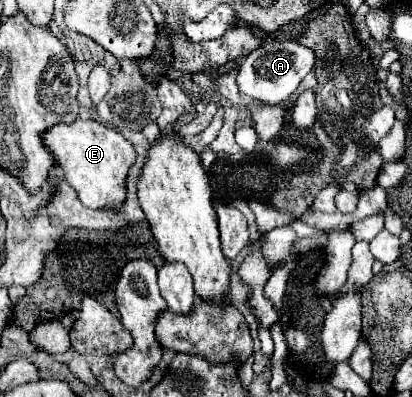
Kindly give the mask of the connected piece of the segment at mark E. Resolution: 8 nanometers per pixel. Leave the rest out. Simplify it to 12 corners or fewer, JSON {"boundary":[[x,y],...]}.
{"boundary":[[77,118],[43,138],[93,210],[119,210],[135,146]]}

